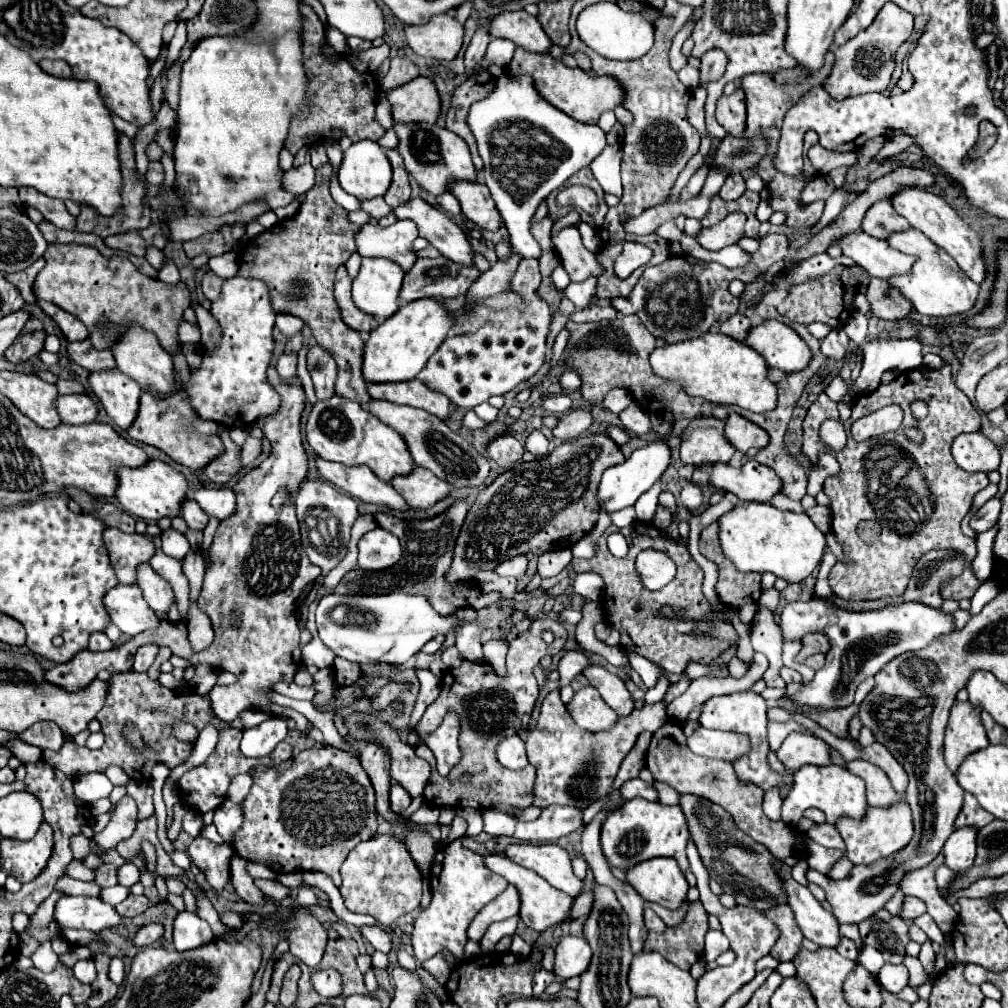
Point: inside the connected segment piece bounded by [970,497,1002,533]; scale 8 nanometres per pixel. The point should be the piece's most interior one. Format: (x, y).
(987, 517)

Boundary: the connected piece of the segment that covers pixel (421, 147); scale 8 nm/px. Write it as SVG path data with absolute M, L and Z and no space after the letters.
M410 123L410 125L394 125L398 133L400 145L398 151L404 157L406 171L432 195L442 195L448 191L448 183L452 181L480 181L478 173L472 165L468 145L448 129L430 125L430 123Z

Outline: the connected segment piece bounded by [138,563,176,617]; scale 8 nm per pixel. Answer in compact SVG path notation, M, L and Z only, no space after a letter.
M144 563L138 567L138 585L144 591L144 599L148 601L152 611L158 617L166 617L176 601L170 583L164 581L160 575L156 575L148 563Z

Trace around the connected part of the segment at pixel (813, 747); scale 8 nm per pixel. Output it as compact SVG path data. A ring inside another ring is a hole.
M792 733L784 739L782 747L776 751L776 757L788 771L798 771L804 765L828 765L830 753L828 743L818 737Z

